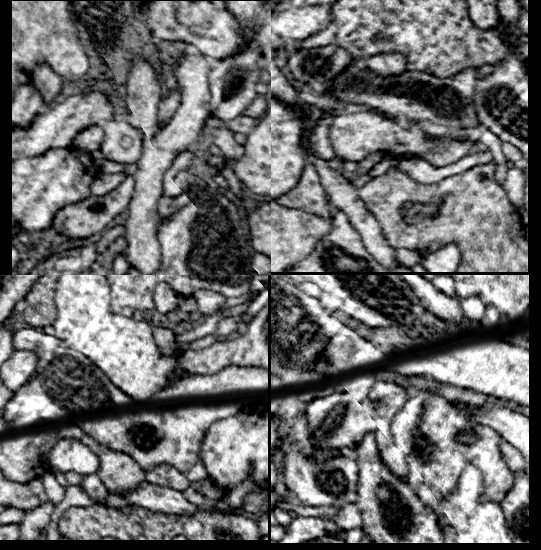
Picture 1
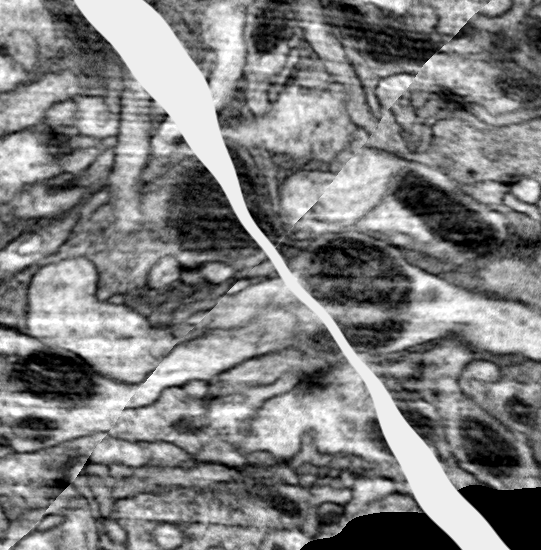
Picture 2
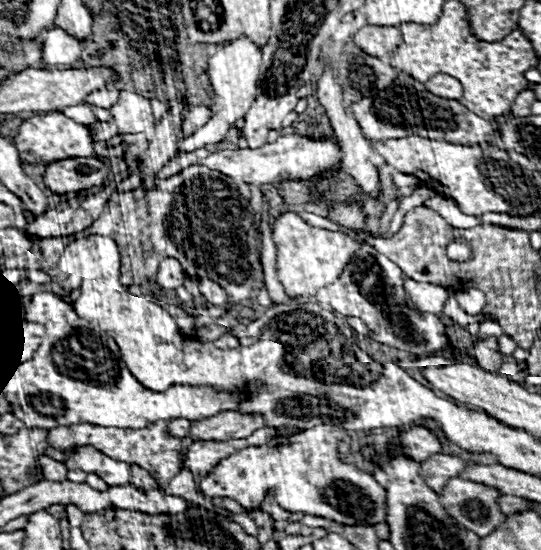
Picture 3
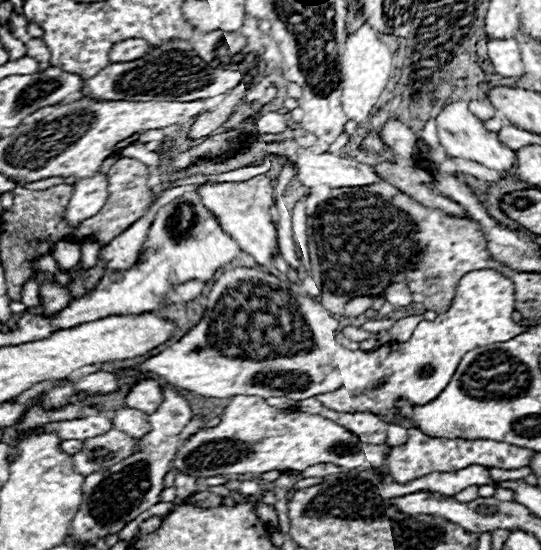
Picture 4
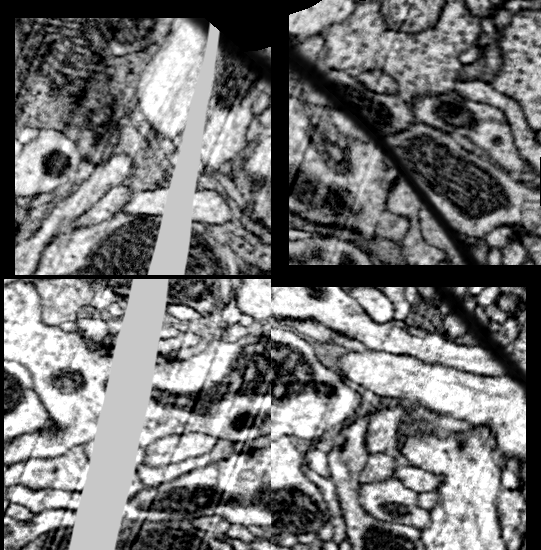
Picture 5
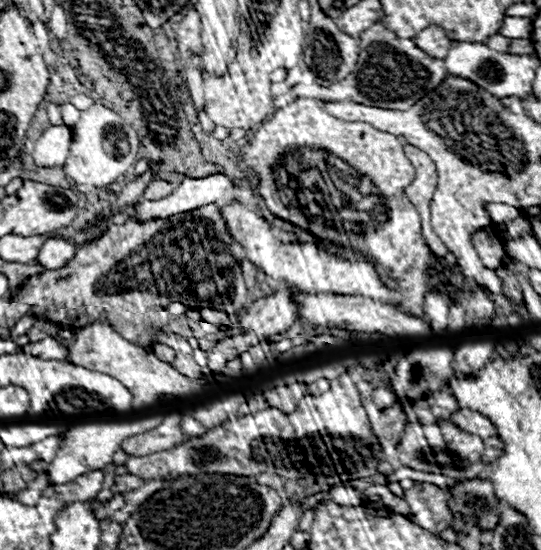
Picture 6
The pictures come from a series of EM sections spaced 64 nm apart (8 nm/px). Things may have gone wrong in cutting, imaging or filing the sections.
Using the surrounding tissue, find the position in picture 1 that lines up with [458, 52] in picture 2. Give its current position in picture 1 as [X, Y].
[403, 110]

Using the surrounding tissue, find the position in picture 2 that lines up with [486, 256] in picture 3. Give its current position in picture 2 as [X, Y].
[526, 153]

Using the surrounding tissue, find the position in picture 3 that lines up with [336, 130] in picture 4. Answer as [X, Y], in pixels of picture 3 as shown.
[248, 126]

